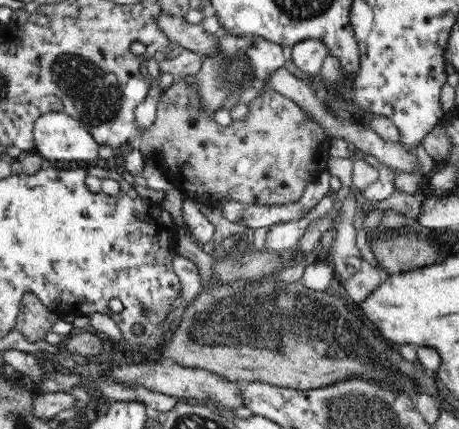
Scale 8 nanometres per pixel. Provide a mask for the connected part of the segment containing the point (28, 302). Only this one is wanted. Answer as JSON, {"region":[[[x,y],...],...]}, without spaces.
{"region":[[[27,292],[23,296],[20,306],[16,326],[25,336],[25,340],[32,344],[43,340],[59,319],[31,292]]]}

